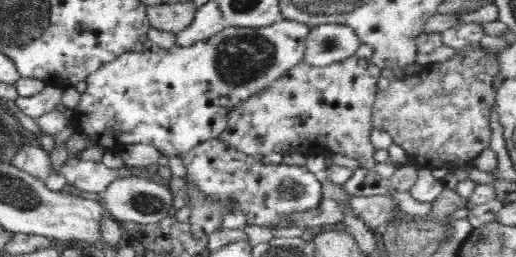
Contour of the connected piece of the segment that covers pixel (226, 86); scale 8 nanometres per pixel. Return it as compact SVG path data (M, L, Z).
M288 19L255 29L225 26L218 34L190 46L124 53L86 78L87 89L74 114L76 132L87 136L89 147L99 146L105 151L117 152L125 144L144 143L154 145L167 157L186 154L201 142L218 138L226 130L234 107L303 61L310 28L310 25Z

